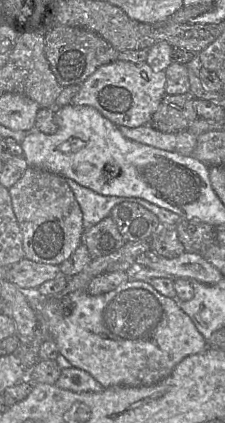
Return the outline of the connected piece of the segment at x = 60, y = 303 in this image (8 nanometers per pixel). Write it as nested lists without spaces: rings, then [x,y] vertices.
[[[126,281],[114,290],[97,296],[87,291],[47,297],[28,294],[28,303],[35,311],[40,325],[46,324],[50,338],[57,344],[60,354],[73,367],[88,372],[103,388],[155,385],[168,377],[184,358],[201,353],[208,347],[190,317],[177,305],[177,298],[161,295],[144,281]]]

